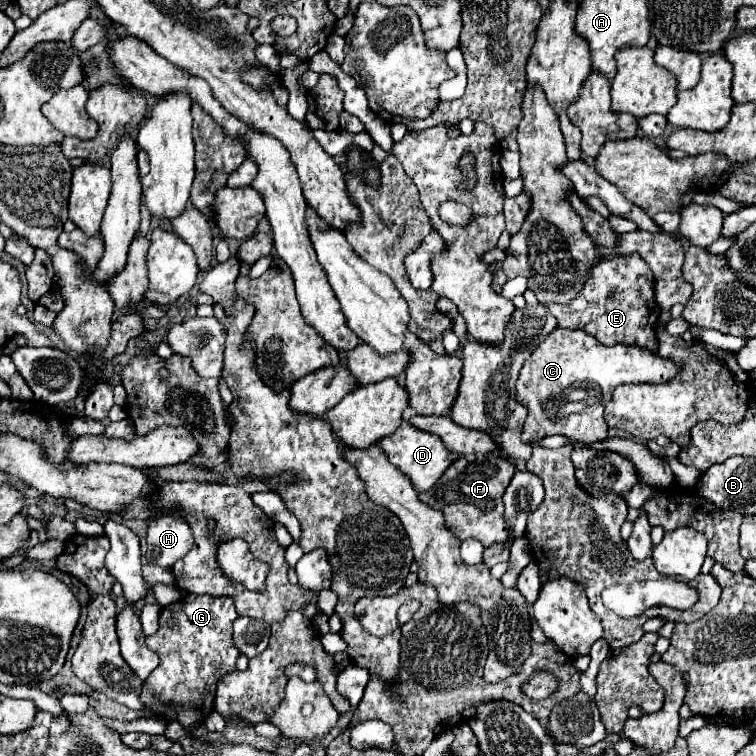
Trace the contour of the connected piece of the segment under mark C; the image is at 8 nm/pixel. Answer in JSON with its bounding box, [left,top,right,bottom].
[516,328,676,442]

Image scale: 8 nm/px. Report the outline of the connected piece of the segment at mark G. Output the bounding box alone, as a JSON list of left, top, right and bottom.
[144,594,240,720]

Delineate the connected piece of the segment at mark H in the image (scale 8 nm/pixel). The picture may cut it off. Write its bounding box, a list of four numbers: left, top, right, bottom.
[146,516,194,568]

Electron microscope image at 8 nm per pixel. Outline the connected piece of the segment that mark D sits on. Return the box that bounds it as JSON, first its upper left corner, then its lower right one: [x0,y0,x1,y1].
[380,422,456,492]

